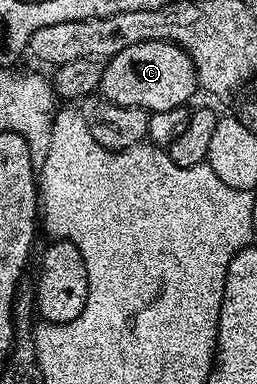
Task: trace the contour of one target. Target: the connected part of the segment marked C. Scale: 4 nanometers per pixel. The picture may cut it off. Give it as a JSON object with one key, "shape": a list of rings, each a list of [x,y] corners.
{"shape":[[[139,41],[104,64],[99,95],[120,107],[142,107],[152,113],[184,107],[198,91],[195,65],[184,49],[167,41]]]}

